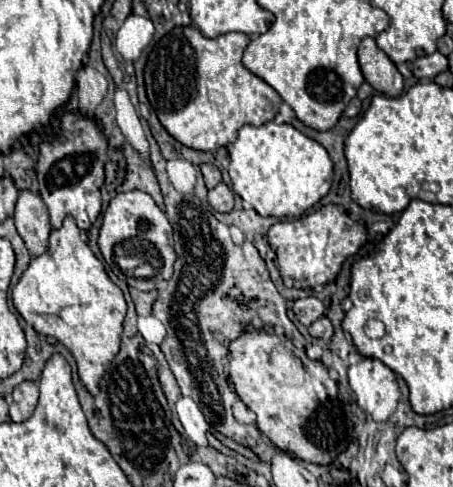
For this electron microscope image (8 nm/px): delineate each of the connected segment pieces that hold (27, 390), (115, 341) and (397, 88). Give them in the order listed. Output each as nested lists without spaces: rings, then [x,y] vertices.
[[[25,380],[25,382],[17,384],[13,388],[13,394],[11,394],[11,406],[9,406],[11,420],[13,422],[27,420],[33,414],[35,406],[37,406],[37,398],[39,398],[37,382]]]
[[[65,216],[63,226],[49,234],[47,250],[31,260],[11,296],[17,312],[29,326],[71,350],[81,382],[91,394],[97,394],[101,376],[119,352],[127,304],[119,286],[107,276],[101,260],[81,238],[73,216]]]
[[[363,38],[359,44],[359,66],[365,80],[377,92],[387,96],[399,96],[403,92],[403,76],[373,38]]]

